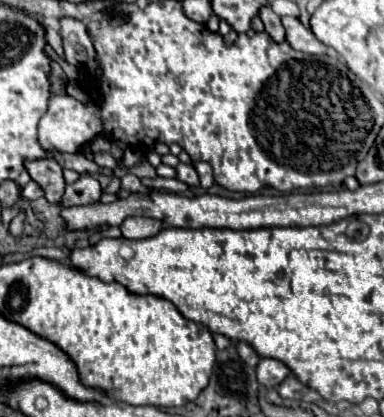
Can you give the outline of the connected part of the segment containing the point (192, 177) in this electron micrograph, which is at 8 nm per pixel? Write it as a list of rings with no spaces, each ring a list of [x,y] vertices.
[[[178,164],[176,166],[176,178],[188,186],[198,186],[198,172],[194,170],[192,164]]]

